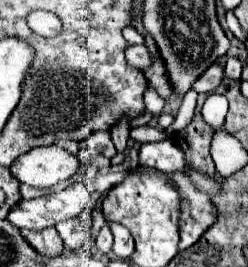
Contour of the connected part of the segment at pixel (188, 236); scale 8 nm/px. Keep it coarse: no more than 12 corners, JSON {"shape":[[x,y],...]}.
{"shape":[[168,174],[182,198],[180,250],[216,222],[216,206],[188,176]]}

